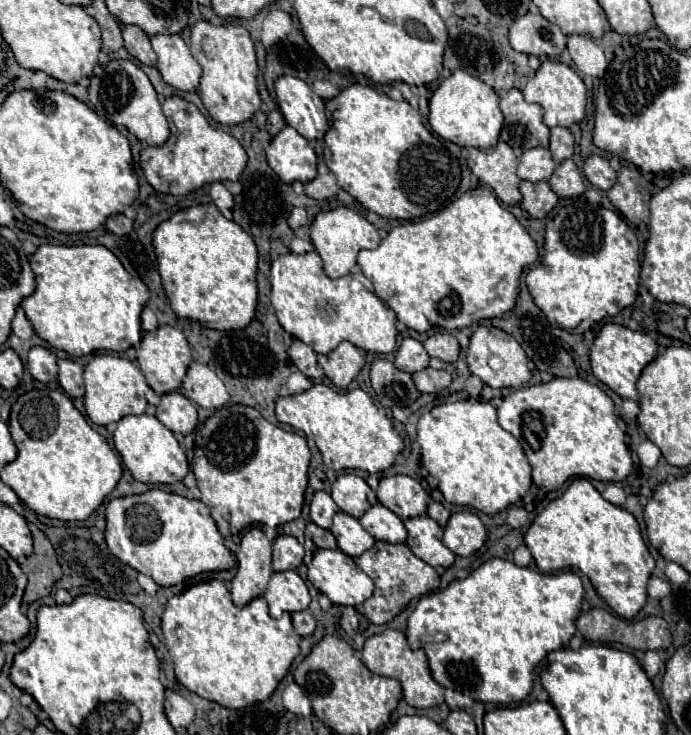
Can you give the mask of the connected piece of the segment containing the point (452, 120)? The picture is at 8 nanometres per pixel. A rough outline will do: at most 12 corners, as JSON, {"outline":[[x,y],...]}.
{"outline":[[456,69],[430,97],[434,134],[460,147],[498,143],[498,95]]}

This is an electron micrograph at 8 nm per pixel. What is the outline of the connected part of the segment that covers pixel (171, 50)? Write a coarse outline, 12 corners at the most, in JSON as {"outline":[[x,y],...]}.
{"outline":[[152,35],[158,71],[196,91],[202,69],[180,35]]}

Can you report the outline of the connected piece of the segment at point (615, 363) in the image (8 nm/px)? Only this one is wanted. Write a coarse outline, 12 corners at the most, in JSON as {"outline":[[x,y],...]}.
{"outline":[[606,323],[590,349],[596,379],[638,401],[656,341]]}

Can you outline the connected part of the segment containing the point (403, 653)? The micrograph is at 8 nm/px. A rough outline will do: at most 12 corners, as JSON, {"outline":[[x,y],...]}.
{"outline":[[396,629],[366,639],[362,663],[402,683],[416,709],[444,703],[428,657]]}

